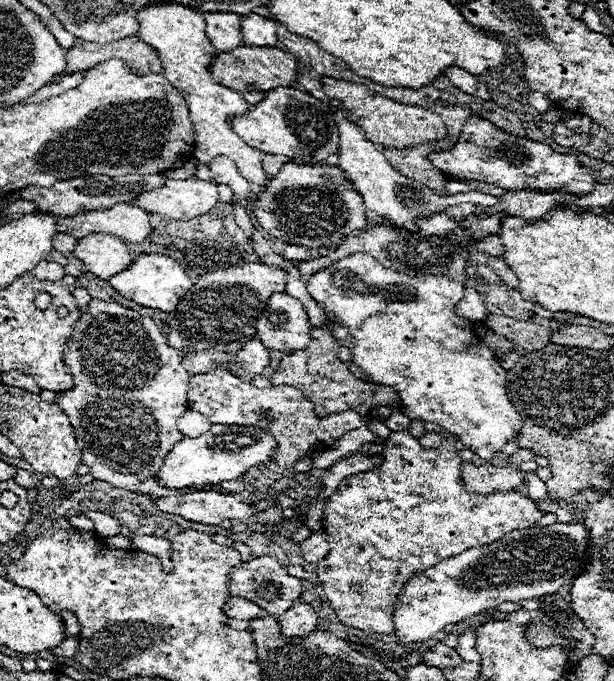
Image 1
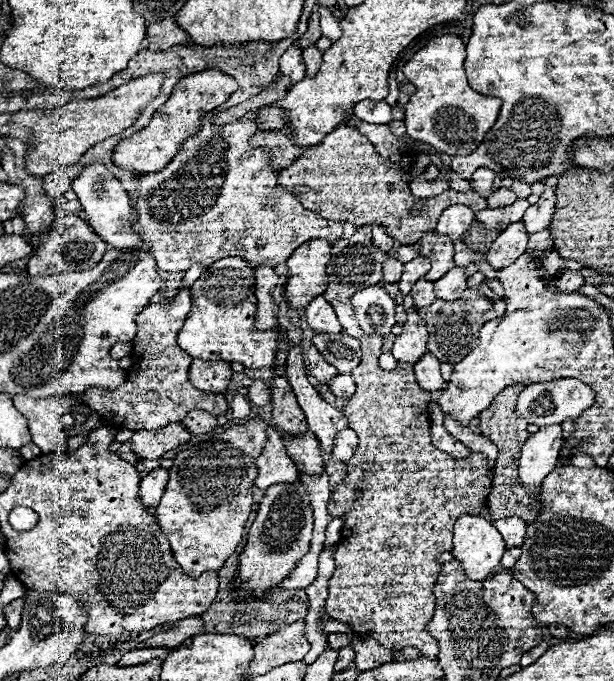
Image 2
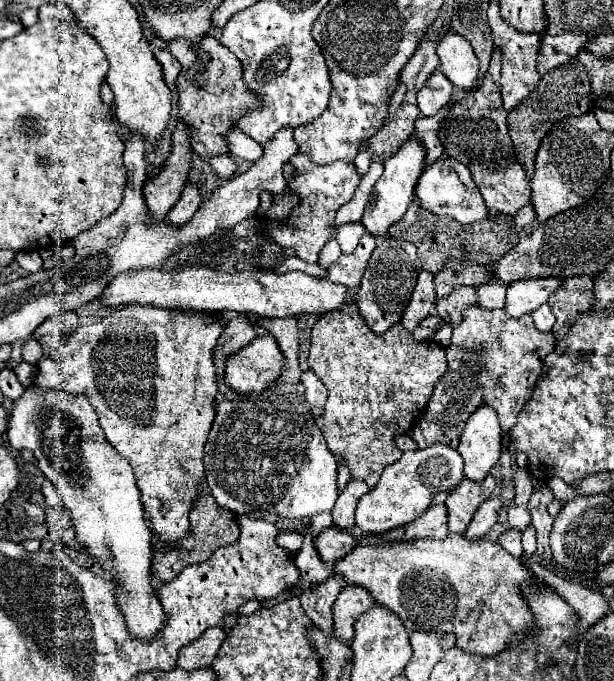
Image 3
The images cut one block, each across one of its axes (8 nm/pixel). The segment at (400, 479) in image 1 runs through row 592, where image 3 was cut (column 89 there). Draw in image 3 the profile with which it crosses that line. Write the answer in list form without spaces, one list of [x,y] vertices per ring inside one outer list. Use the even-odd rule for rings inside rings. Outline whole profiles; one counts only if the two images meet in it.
[[[132,304],[116,310],[100,324],[80,326],[72,334],[60,338],[54,346],[54,354],[36,364],[36,386],[84,394],[90,400],[106,438],[122,456],[130,460],[134,468],[136,484],[142,494],[144,510],[150,516],[152,530],[168,542],[188,534],[188,512],[192,508],[192,500],[200,496],[198,482],[204,478],[202,456],[206,436],[214,420],[212,404],[216,396],[212,348],[216,346],[220,334],[222,324],[206,312]]]

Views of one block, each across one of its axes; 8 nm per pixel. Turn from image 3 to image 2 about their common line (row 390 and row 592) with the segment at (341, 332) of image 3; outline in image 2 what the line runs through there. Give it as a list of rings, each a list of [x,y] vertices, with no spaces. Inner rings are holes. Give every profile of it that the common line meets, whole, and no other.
[[[358,228],[354,236],[344,238],[344,240],[338,240],[338,242],[332,246],[332,258],[330,258],[330,262],[328,262],[328,282],[330,282],[330,284],[328,284],[328,288],[326,288],[326,292],[324,292],[324,298],[334,306],[336,316],[338,316],[340,326],[342,326],[342,332],[346,332],[348,336],[360,340],[360,344],[362,344],[362,362],[360,362],[360,366],[356,368],[356,372],[352,372],[352,378],[356,380],[358,390],[352,394],[352,398],[348,398],[348,404],[342,408],[342,412],[344,412],[344,416],[346,416],[346,420],[348,420],[348,426],[358,434],[358,448],[356,448],[352,460],[346,460],[346,462],[344,462],[344,466],[346,466],[346,478],[344,478],[344,482],[342,482],[340,486],[334,488],[332,498],[330,498],[330,502],[328,502],[328,512],[330,512],[330,516],[332,516],[332,518],[342,516],[342,518],[344,518],[344,528],[342,528],[342,532],[340,532],[340,534],[342,534],[340,544],[338,544],[336,550],[334,550],[336,568],[334,568],[334,574],[332,574],[332,578],[330,578],[330,586],[328,586],[326,612],[328,612],[334,620],[344,622],[344,624],[350,624],[350,626],[354,628],[354,632],[358,632],[358,634],[378,634],[379,636],[372,636],[372,638],[376,638],[376,640],[378,640],[382,646],[386,646],[388,650],[416,648],[416,650],[420,650],[424,656],[436,660],[436,656],[438,656],[438,642],[424,630],[426,622],[432,620],[432,616],[434,616],[434,594],[432,594],[432,588],[434,588],[434,584],[436,584],[436,576],[438,576],[440,566],[442,566],[442,564],[436,562],[436,558],[438,558],[438,554],[452,550],[452,524],[454,524],[460,516],[464,516],[464,514],[468,514],[468,512],[480,514],[480,508],[482,508],[484,498],[488,496],[492,478],[488,476],[488,460],[486,460],[484,454],[472,452],[468,458],[456,460],[456,458],[452,458],[452,456],[448,456],[448,454],[444,454],[444,452],[440,452],[440,450],[436,450],[436,448],[432,446],[432,442],[430,442],[430,416],[428,416],[428,404],[430,404],[430,400],[432,400],[430,394],[424,392],[424,390],[416,384],[416,376],[414,376],[414,370],[412,370],[412,368],[396,368],[396,370],[390,370],[390,372],[382,370],[382,368],[378,366],[378,356],[380,356],[380,348],[382,348],[382,340],[384,340],[384,338],[382,338],[382,336],[376,336],[376,334],[366,334],[366,332],[358,326],[358,322],[356,322],[354,310],[352,310],[352,306],[350,306],[350,296],[352,296],[354,292],[358,292],[360,288],[368,288],[368,284],[378,284],[378,282],[382,280],[382,262],[384,262],[386,258],[388,258],[388,254],[384,254],[382,250],[378,250],[378,248],[370,242],[370,238],[366,236],[364,228]]]

